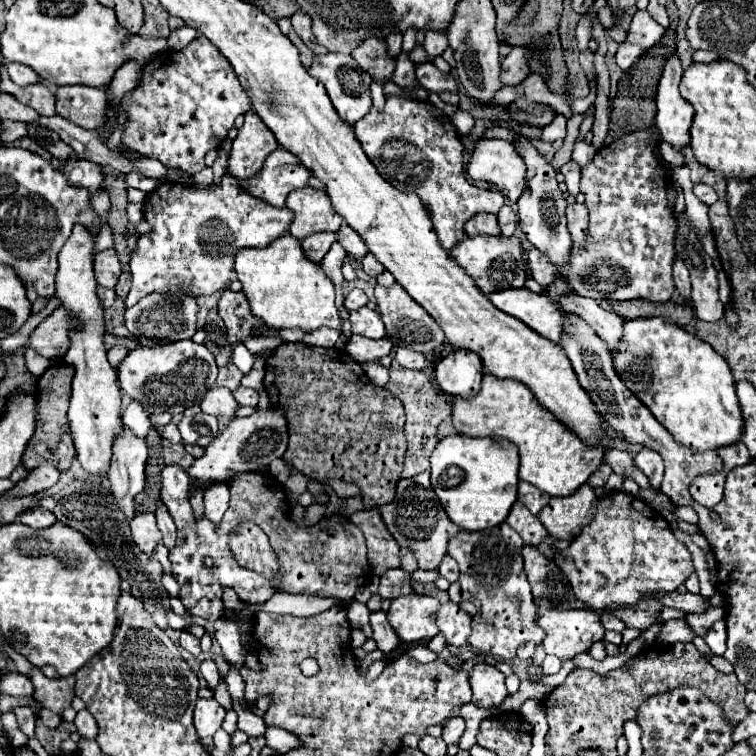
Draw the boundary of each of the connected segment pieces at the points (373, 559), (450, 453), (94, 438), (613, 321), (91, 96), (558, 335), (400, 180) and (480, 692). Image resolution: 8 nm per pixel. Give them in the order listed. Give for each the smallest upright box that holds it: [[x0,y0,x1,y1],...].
[[351,509,399,575],[431,435,519,531],[57,225,123,475],[559,293,625,347],[57,85,107,129],[487,287,563,345],[353,95,503,251],[469,663,507,707]]

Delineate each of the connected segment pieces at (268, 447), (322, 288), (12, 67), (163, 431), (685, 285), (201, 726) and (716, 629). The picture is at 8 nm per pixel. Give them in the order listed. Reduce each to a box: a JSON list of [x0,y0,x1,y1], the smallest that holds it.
[[187,409,287,485],[233,233,341,331],[7,63,39,87],[155,423,183,443],[673,255,691,297],[195,699,225,737],[705,621,725,655]]

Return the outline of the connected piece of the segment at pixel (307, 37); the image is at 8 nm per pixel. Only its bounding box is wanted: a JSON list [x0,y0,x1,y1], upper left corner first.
[291,11,327,55]

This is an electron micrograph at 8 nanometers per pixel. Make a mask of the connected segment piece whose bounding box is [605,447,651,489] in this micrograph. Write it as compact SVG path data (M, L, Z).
M609 447L607 455L605 455L605 463L611 465L617 475L621 475L621 477L629 475L639 487L645 487L645 489L651 487L649 481L647 481L647 477L637 469L637 465L633 463L633 459L631 459L631 455L627 451L619 451L615 447Z

